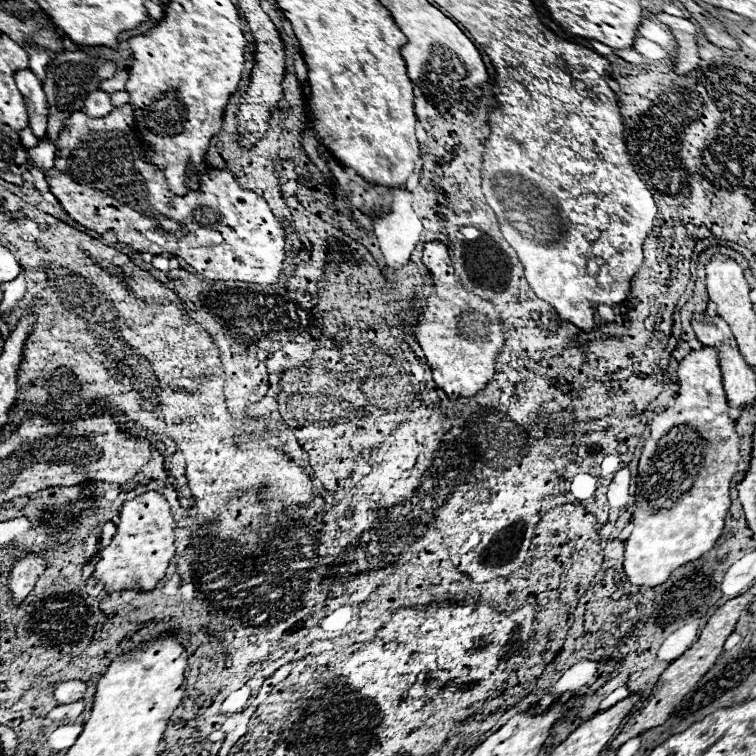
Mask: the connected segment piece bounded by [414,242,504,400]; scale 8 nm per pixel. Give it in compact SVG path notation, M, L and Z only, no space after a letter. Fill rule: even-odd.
M428 242L424 246L422 262L432 274L434 290L416 314L418 320L414 338L426 354L436 384L448 394L448 398L456 400L476 396L494 378L494 360L504 346L502 322L490 302L480 300L476 294L470 294L464 286L460 286L448 248L442 242Z

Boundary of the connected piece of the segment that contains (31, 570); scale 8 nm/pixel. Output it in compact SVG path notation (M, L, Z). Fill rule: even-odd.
M22 552L20 558L12 564L8 574L8 590L16 606L20 606L26 600L26 596L34 590L36 580L46 572L46 568L46 558L34 552Z

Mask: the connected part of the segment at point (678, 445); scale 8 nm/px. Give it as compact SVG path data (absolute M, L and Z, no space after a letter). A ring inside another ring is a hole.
M704 346L702 350L692 350L678 366L678 386L680 386L680 392L676 396L676 404L664 412L660 412L658 416L654 416L652 424L650 424L650 438L646 440L644 444L644 450L642 450L642 456L640 456L640 466L638 466L638 488L636 488L636 512L634 512L634 518L632 518L632 524L634 524L634 530L626 542L626 556L624 556L624 570L628 574L628 580L636 586L648 586L648 588L654 588L654 584L662 584L670 578L670 574L700 558L702 554L706 554L714 544L716 540L720 538L722 534L722 528L724 528L724 518L726 518L726 512L730 508L730 482L732 482L732 476L736 474L736 468L738 468L738 462L740 462L740 436L736 434L734 430L734 420L730 418L730 406L728 406L728 400L726 400L726 394L724 394L724 388L722 388L722 372L720 372L720 366L718 366L718 352L710 346Z

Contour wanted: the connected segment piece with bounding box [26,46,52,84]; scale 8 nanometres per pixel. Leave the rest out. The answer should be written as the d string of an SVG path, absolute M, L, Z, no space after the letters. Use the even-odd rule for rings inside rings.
M36 46L26 48L26 52L30 54L30 68L32 68L32 72L34 72L34 74L40 78L40 82L44 84L44 78L46 78L46 66L48 66L48 62L52 60L50 54L48 54L46 50L36 48Z

